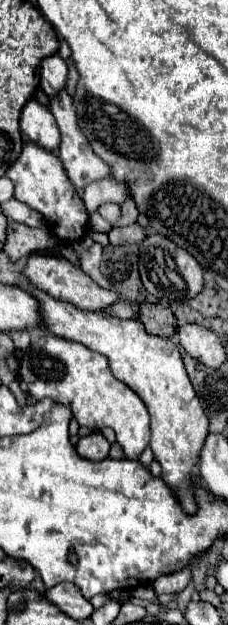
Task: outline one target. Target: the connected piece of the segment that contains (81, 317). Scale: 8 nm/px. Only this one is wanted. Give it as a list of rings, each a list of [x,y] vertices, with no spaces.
[[[20,275],[16,285],[24,291],[30,291],[30,295],[40,303],[40,323],[44,329],[102,353],[110,363],[112,375],[140,395],[150,413],[150,447],[162,465],[162,479],[176,489],[182,507],[188,513],[194,513],[194,473],[200,461],[200,449],[208,435],[208,419],[188,379],[178,347],[166,337],[146,333],[138,319],[118,319],[106,315],[106,311],[82,311],[72,303],[58,301],[34,287],[26,275]]]

